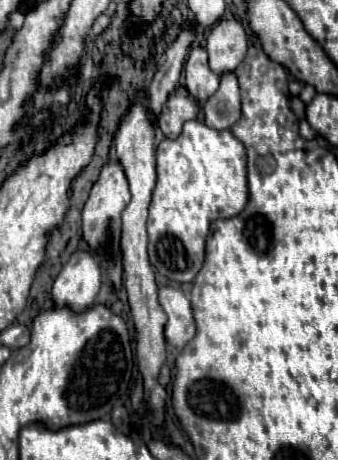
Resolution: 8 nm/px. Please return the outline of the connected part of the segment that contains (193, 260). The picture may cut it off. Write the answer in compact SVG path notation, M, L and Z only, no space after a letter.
M189 120L179 138L165 138L157 146L157 184L153 190L147 234L149 234L149 260L157 272L179 284L193 282L203 266L205 238L209 224L217 218L231 218L247 204L247 154L243 144L229 130L213 130L199 120Z

